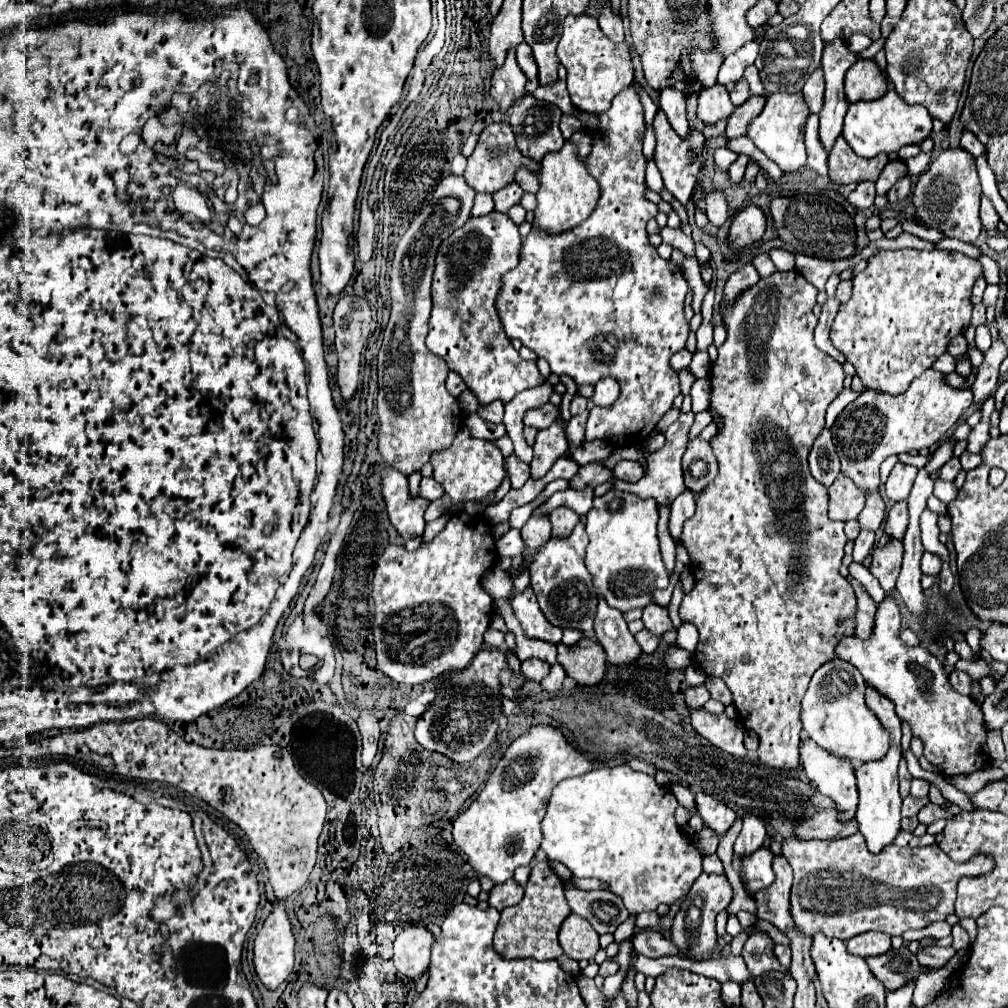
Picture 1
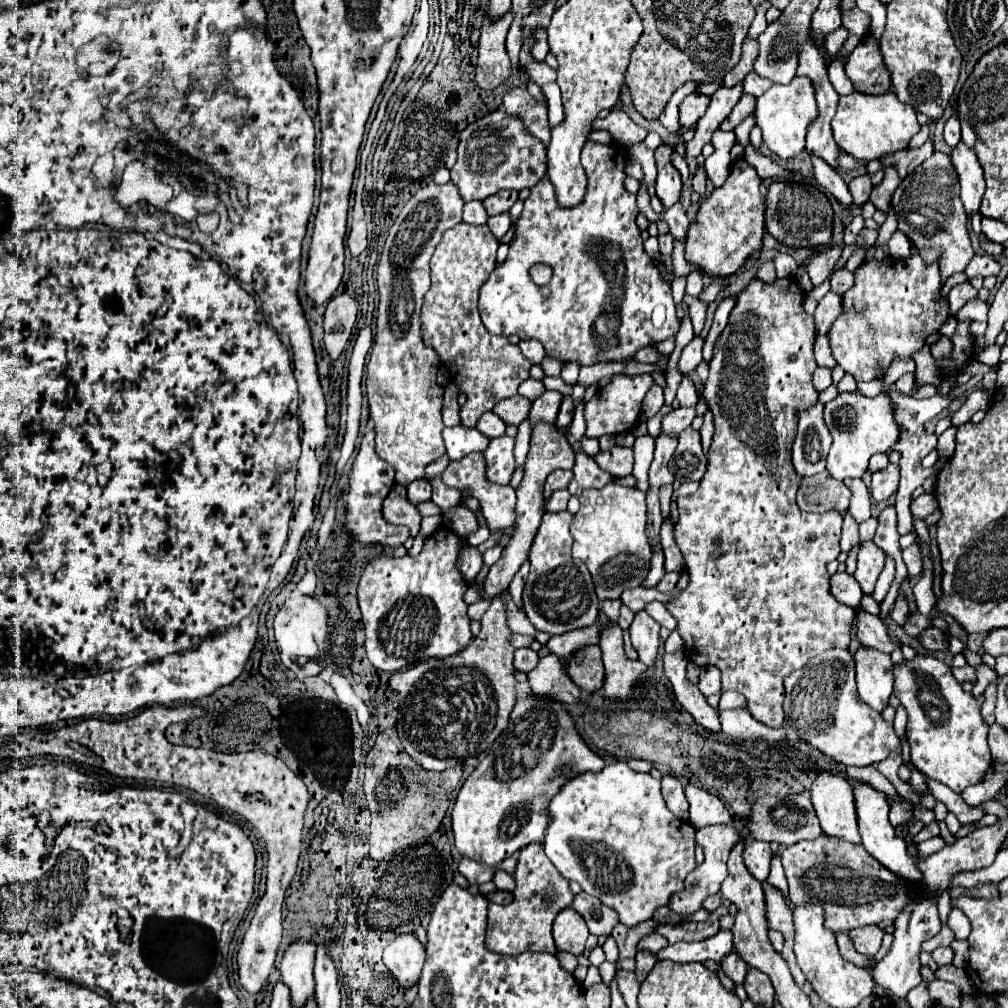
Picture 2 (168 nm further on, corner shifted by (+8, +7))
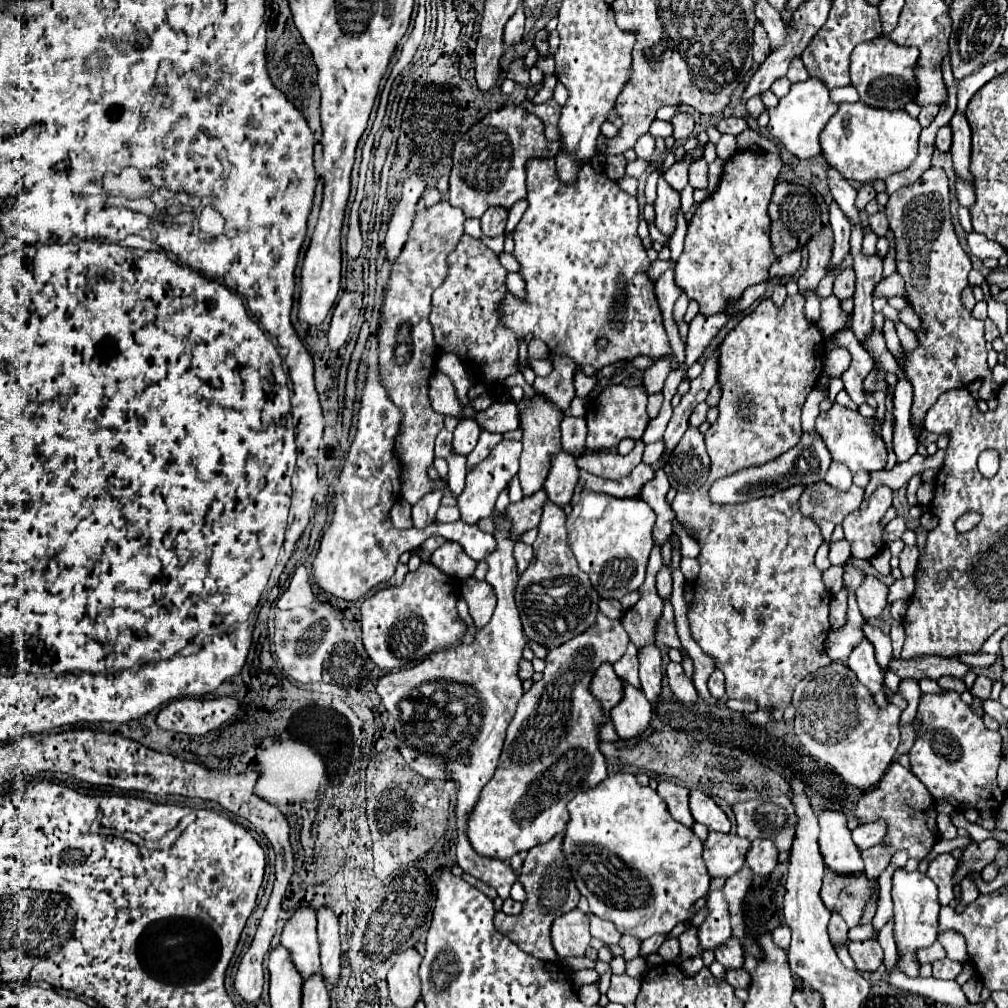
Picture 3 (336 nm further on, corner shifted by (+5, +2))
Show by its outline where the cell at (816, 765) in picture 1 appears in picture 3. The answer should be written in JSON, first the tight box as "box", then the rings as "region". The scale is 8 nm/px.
{"box":[818,810,864,874],"region":[[[822,810],[820,814],[818,844],[824,856],[824,864],[842,874],[864,870],[860,850],[854,844],[852,830],[846,822],[846,814],[838,810]]]}

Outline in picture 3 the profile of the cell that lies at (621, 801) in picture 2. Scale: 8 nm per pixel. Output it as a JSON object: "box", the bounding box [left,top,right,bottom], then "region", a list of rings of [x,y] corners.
{"box":[562,772,710,940],"region":[[[618,772],[618,774],[612,774],[606,780],[602,780],[596,788],[590,788],[590,790],[586,790],[582,794],[576,794],[576,798],[568,802],[568,812],[570,812],[570,820],[566,824],[566,832],[564,832],[564,840],[562,840],[562,852],[564,852],[564,858],[566,858],[568,866],[570,866],[572,878],[576,882],[576,888],[590,902],[590,912],[592,914],[598,914],[602,920],[614,922],[616,928],[622,934],[632,934],[638,940],[646,940],[646,938],[650,938],[654,934],[670,932],[678,922],[690,920],[696,914],[694,912],[694,902],[708,892],[708,884],[710,884],[710,876],[708,876],[706,866],[704,866],[704,860],[702,860],[702,842],[700,842],[700,838],[696,838],[696,834],[690,828],[686,828],[684,824],[676,822],[670,816],[664,800],[658,796],[656,790],[652,790],[650,786],[640,786],[636,782],[636,776],[634,774]]]}

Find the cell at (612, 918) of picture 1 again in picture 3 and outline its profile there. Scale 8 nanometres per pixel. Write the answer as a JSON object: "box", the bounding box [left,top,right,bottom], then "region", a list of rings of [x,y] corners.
{"box":[590,914,622,944],"region":[[[590,914],[590,934],[592,934],[594,938],[602,940],[604,944],[618,944],[618,940],[620,940],[620,936],[622,936],[612,922],[602,920],[602,918],[594,916],[594,914]]]}

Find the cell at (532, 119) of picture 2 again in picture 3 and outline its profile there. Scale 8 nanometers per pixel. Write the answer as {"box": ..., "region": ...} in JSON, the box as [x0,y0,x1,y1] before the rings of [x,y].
{"box":[522,100,560,140],"region":[[[528,100],[522,102],[522,108],[536,114],[542,124],[544,124],[544,134],[548,140],[558,140],[560,134],[558,134],[558,118],[560,118],[560,106],[550,100],[550,102],[544,102],[544,104],[532,104]]]}

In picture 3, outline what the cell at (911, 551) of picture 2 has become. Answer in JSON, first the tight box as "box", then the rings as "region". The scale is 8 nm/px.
{"box":[900,546,918,576],"region":[[[906,546],[900,554],[900,570],[904,576],[914,576],[916,574],[916,568],[918,568],[918,548],[910,548]]]}

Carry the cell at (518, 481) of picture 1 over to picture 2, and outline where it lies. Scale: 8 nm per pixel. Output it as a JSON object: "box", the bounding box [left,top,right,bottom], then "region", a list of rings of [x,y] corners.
{"box":[483,435,515,485],"region":[[[501,435],[497,439],[491,439],[487,449],[483,451],[485,455],[485,477],[491,483],[507,485],[511,481],[511,475],[515,471],[515,457],[513,457],[513,445],[515,439]]]}

